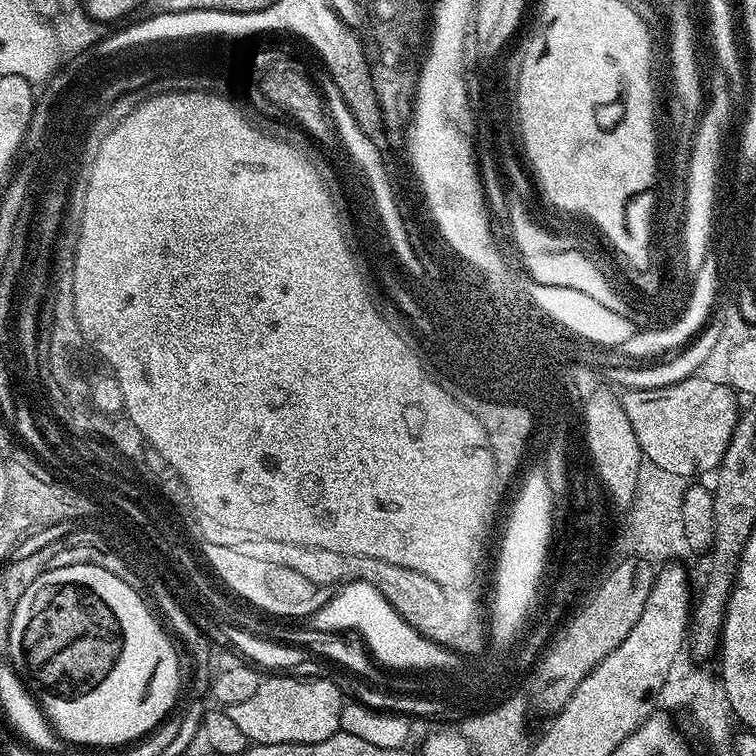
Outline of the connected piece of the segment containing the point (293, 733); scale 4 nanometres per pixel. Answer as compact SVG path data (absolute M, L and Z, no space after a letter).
M272 674L261 679L258 691L247 702L238 702L238 706L230 706L226 710L230 718L234 718L234 726L246 734L253 744L269 744L270 742L322 742L341 731L340 719L346 703L346 696L336 685L335 679L300 679L291 674Z

